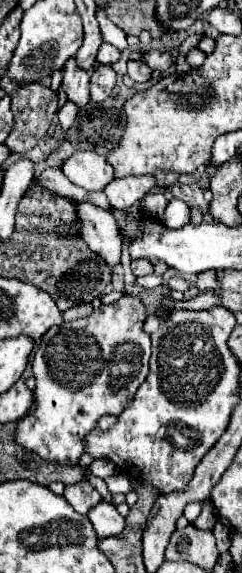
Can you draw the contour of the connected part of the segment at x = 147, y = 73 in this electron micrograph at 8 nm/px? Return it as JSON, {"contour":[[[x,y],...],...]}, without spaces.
{"contour":[[[129,60],[129,68],[127,74],[131,76],[131,80],[135,82],[147,82],[151,78],[151,70],[147,66],[143,66],[143,62],[139,60]]]}

